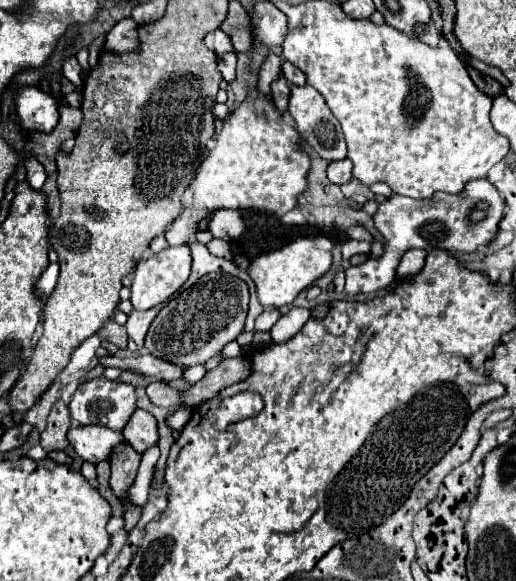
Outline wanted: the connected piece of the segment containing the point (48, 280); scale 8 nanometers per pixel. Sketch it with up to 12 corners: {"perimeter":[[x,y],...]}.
{"perimeter":[[50,263],[36,283],[46,299],[58,281],[58,263]]}

